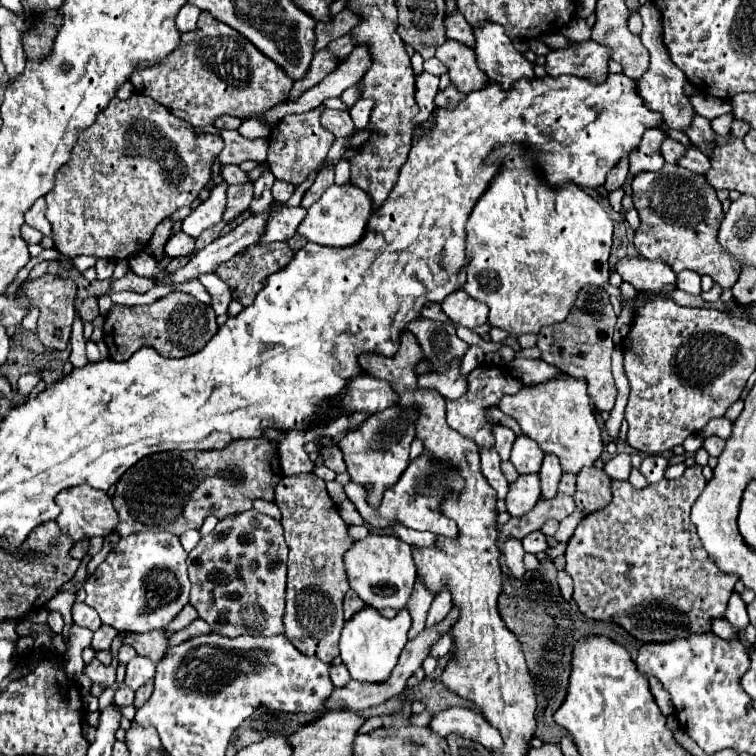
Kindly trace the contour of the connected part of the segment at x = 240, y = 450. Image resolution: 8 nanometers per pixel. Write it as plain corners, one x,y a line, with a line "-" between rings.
264,438
258,440
232,440
220,452
160,452
160,456
146,456
140,464
128,468
128,472
116,482
114,506
120,514
116,532
130,536
134,532
172,532
180,536
190,528
200,528
208,514
224,518
252,508
252,500
274,500
274,486
282,480
278,450

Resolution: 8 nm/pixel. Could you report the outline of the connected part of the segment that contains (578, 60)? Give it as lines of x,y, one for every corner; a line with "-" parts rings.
586,40
580,44
574,44
564,50
550,50
546,54
546,74
548,76
562,76
562,74
572,74
572,76
582,76
590,80
602,80
608,74
608,48

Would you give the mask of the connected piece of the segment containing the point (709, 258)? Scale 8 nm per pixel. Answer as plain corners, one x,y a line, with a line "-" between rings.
664,164
658,172
640,172
640,176
634,176
632,192
634,208
642,222
634,234
634,246
644,258
666,262
674,272
688,268
698,274
708,274
722,288
734,286
738,280
736,260
730,258
716,240
724,216
722,202
704,176

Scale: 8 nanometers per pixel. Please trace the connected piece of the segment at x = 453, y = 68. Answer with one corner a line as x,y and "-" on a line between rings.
446,40
438,50
436,50
436,58
448,68
450,80
452,84
456,84
456,88
460,92
474,92
484,88
484,84
488,82
488,78
484,76
484,72
480,72
476,58
474,58
474,50
464,46
464,44
456,44
456,40

